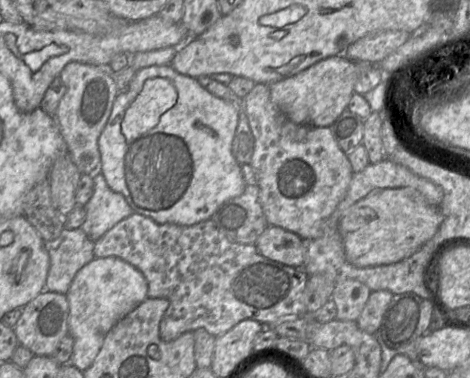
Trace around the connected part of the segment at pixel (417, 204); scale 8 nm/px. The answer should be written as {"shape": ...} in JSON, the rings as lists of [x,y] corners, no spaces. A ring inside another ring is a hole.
{"shape":[[[378,188],[350,206],[339,221],[346,259],[356,267],[402,261],[414,254],[443,222],[440,206],[429,204],[414,188]]]}

